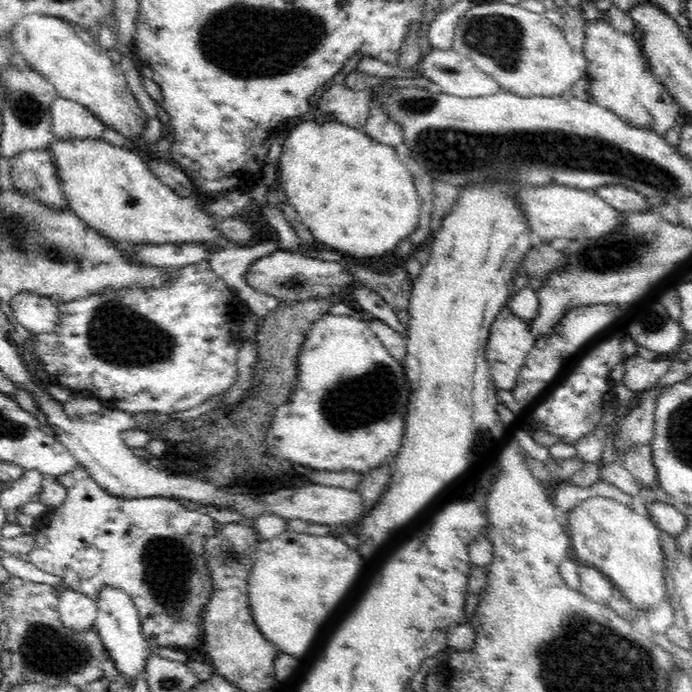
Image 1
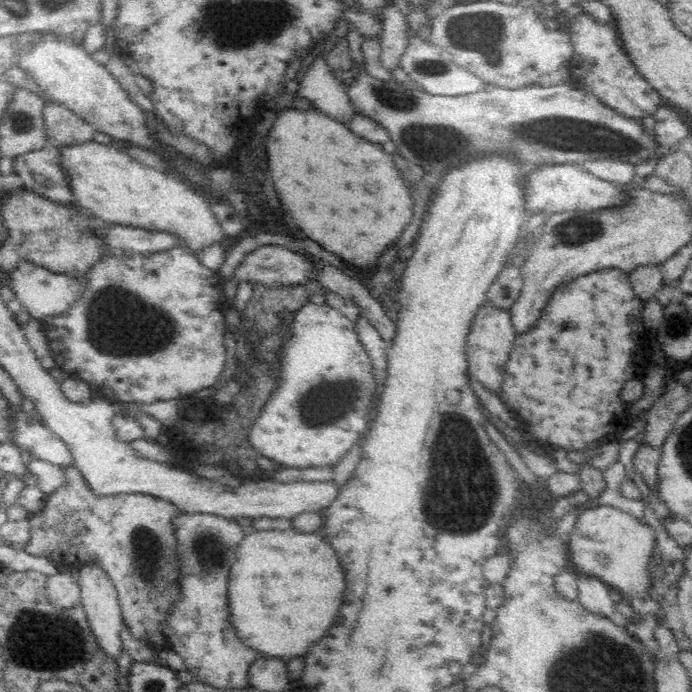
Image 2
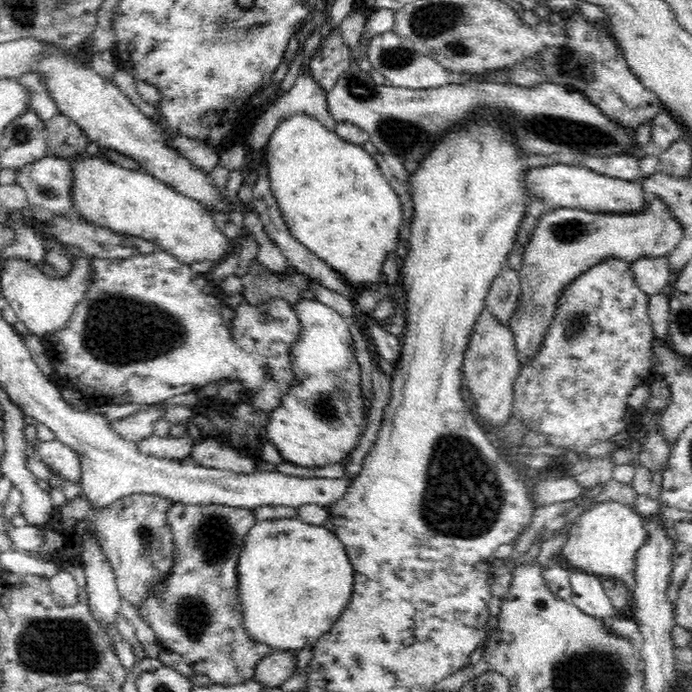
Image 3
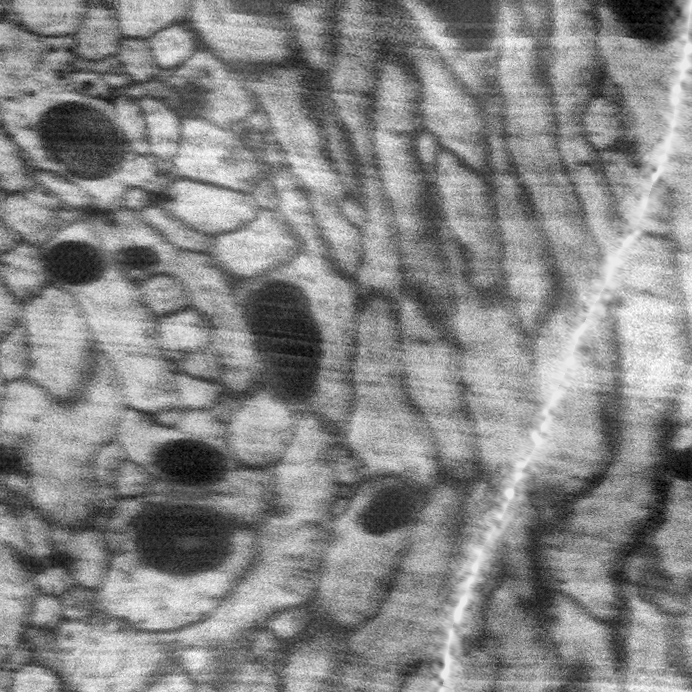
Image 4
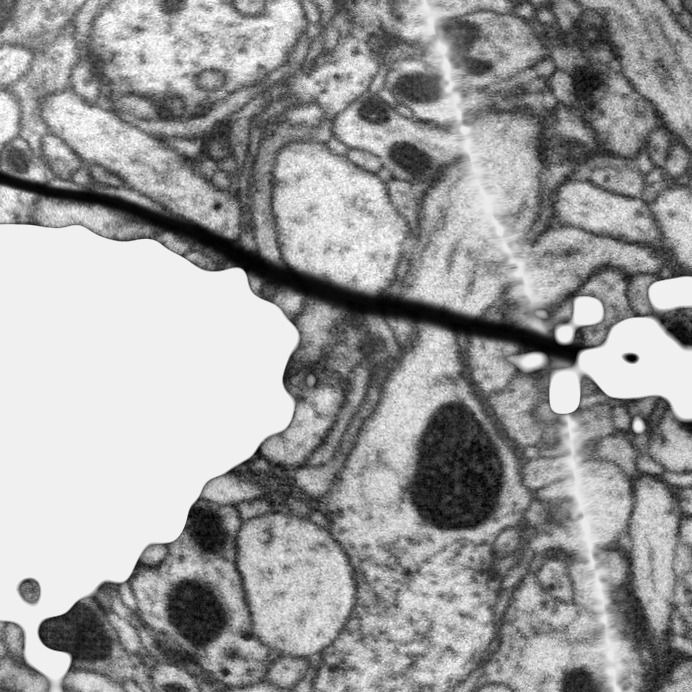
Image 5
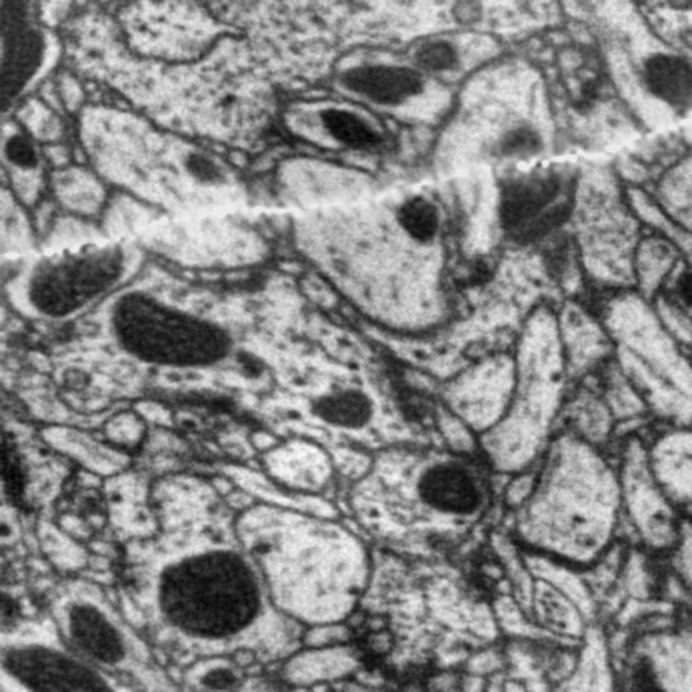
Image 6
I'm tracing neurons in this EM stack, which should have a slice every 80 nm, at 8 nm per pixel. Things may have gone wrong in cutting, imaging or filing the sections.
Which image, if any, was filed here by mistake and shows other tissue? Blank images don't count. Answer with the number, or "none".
4

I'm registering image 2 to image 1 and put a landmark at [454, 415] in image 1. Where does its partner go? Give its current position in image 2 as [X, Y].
[428, 411]

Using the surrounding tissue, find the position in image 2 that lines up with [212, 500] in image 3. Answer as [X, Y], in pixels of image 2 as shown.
[202, 510]

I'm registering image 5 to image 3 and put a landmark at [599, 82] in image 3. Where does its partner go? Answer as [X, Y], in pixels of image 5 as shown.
[602, 90]

